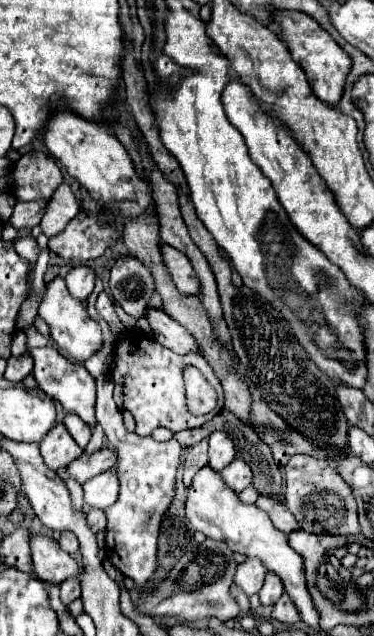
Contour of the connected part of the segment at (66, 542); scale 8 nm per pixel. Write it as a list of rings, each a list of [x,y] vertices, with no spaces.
[[[63,531],[63,533],[61,533],[61,537],[59,537],[59,545],[61,545],[61,549],[63,549],[65,553],[69,553],[69,555],[73,555],[73,553],[79,549],[77,537],[75,537],[73,533],[69,533],[69,531]]]

